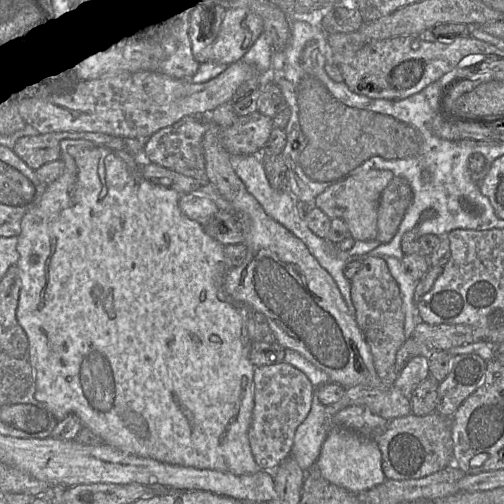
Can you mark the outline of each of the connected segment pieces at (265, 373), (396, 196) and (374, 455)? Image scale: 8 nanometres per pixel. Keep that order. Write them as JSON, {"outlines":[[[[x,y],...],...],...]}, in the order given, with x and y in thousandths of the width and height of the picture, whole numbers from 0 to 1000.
{"outlines":[[[[567,718],[506,728],[502,764],[504,810],[492,857],[494,879],[514,929],[542,937],[577,899],[587,853],[617,812],[623,766],[601,738]]],[[[780,351],[758,379],[748,419],[748,476],[770,482],[786,466],[802,425],[819,395],[812,361],[796,351]]],[[[657,849],[627,913],[635,942],[651,956],[712,980],[766,952],[748,877],[685,849]]]]}

